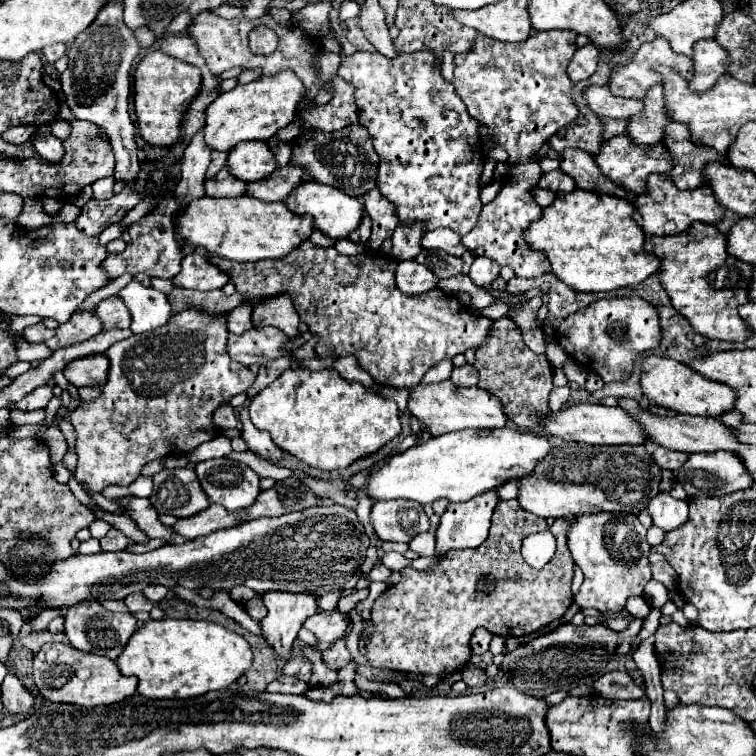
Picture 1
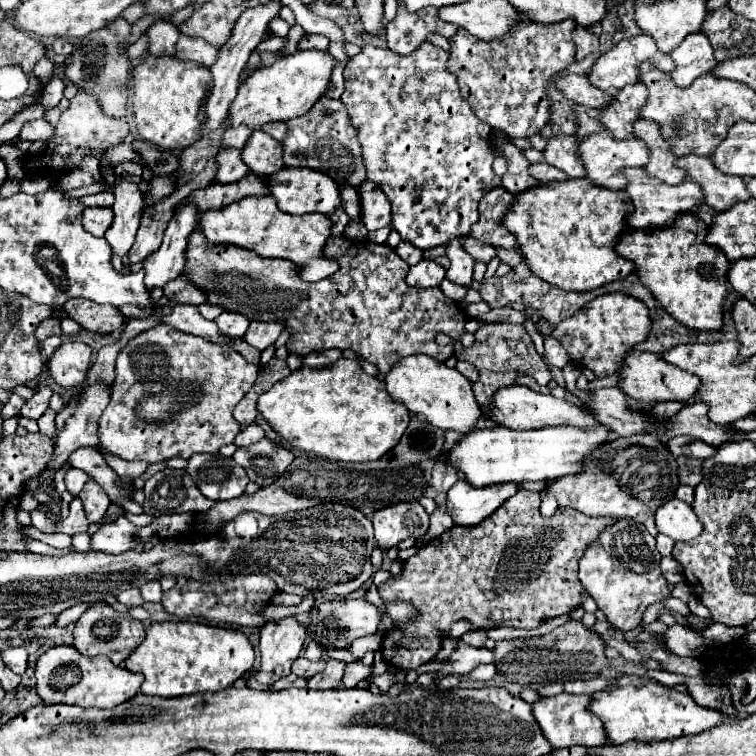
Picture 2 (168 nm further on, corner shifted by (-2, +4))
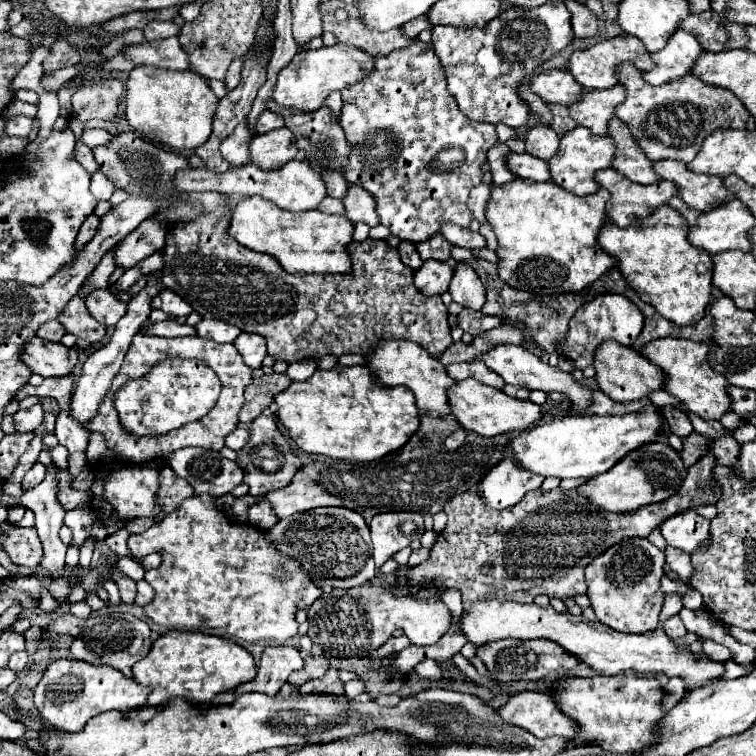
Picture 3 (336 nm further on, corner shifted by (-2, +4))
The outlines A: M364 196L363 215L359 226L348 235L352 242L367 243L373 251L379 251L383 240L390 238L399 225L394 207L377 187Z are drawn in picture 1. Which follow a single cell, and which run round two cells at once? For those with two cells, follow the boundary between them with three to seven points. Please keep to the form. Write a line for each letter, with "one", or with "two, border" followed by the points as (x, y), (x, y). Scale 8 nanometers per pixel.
A: two, border (363, 211), (370, 218), (370, 234), (366, 240), (367, 242)

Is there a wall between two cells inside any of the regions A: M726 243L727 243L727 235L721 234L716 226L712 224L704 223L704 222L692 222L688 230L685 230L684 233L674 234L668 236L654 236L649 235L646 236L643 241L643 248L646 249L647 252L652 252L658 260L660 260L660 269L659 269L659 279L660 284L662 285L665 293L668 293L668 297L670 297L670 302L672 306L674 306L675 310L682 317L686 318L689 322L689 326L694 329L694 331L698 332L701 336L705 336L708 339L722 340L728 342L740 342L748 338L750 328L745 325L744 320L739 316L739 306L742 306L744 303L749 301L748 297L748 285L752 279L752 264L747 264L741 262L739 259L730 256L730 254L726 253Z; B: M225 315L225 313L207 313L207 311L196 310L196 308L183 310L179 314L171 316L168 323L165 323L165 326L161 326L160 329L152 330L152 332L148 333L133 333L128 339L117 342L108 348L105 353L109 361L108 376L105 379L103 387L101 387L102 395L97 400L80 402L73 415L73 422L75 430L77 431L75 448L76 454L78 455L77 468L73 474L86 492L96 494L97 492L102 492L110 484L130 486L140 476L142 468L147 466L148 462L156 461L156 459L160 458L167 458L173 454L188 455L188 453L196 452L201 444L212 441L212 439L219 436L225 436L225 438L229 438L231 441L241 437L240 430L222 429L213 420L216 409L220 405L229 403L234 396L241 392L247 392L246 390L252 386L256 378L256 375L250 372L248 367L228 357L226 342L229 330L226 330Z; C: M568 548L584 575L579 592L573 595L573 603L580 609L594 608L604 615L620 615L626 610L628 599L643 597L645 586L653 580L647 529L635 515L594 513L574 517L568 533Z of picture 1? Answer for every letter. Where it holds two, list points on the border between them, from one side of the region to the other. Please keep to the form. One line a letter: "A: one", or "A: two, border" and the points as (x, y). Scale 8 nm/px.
A: one
B: one
C: one

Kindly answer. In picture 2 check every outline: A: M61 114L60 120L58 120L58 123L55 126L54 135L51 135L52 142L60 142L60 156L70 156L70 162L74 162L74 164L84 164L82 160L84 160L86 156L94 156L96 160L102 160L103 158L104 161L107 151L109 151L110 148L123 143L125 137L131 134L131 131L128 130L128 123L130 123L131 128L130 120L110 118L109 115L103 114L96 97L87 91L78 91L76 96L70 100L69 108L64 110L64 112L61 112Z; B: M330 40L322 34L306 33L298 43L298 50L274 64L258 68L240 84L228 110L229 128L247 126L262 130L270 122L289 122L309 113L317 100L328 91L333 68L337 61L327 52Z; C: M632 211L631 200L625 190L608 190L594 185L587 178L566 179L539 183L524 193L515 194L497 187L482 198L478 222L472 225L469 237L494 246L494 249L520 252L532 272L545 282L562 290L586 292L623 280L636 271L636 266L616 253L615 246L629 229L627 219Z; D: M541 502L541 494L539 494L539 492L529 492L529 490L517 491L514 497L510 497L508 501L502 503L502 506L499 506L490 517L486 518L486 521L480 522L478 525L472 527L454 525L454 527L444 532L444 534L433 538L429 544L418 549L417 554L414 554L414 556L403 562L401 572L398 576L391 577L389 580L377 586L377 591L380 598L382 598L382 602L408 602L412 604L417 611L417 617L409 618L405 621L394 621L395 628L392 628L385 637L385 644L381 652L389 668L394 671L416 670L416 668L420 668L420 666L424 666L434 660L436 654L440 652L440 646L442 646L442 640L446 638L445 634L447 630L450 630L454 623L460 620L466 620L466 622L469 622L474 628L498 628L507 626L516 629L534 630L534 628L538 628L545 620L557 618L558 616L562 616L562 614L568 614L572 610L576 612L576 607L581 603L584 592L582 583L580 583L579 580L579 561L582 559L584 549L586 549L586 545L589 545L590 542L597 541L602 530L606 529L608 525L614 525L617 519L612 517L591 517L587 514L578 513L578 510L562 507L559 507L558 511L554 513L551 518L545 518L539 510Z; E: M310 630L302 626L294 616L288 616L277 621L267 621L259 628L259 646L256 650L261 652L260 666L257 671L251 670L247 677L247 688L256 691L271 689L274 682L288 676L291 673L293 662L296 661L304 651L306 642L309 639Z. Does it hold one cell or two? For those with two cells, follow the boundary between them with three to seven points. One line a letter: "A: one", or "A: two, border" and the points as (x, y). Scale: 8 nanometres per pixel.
A: one
B: two, border (298, 50), (314, 48), (326, 51)
C: two, border (515, 196), (501, 222), (515, 237), (521, 252)
D: one
E: one

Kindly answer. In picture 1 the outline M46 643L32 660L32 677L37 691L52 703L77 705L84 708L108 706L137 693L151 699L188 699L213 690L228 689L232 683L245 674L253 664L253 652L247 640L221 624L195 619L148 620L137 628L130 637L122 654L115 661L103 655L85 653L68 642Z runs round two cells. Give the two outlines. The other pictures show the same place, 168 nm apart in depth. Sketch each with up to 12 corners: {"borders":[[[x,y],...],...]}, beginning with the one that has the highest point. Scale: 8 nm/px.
{"borders":[[[148,620],[115,660],[137,694],[228,689],[253,664],[221,624]],[[66,641],[31,676],[45,701],[94,708],[137,693],[138,677]]]}

